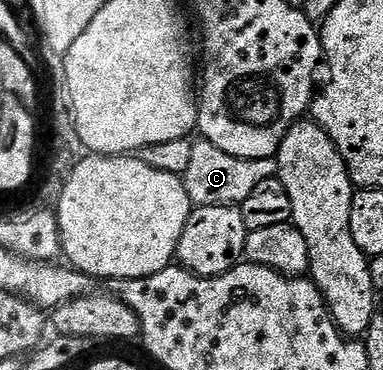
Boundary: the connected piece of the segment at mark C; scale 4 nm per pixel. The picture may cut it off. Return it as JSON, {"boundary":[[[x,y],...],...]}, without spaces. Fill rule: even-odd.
{"boundary":[[[197,139],[191,148],[188,170],[185,171],[183,180],[185,190],[191,203],[195,207],[204,205],[239,205],[244,198],[252,194],[260,182],[277,175],[278,161],[275,157],[268,159],[242,159],[232,154],[224,153],[219,147],[212,145],[204,139]]]}

